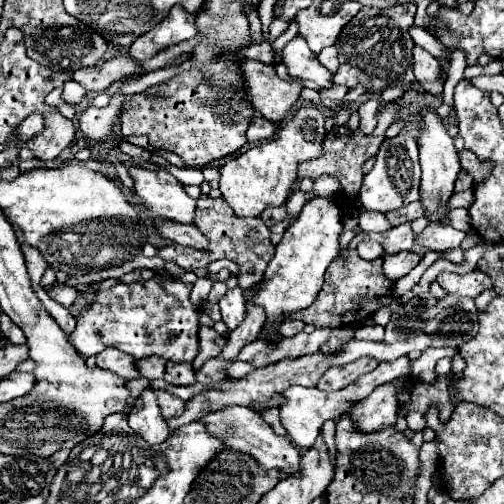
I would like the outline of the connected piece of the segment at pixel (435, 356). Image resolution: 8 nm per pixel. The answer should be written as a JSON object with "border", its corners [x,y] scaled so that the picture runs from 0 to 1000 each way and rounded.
{"border":[[[897,688],[845,692],[829,712],[817,712],[817,748],[841,760],[865,756],[865,736],[861,736],[865,716],[881,708],[899,710],[907,700],[909,694]]]}

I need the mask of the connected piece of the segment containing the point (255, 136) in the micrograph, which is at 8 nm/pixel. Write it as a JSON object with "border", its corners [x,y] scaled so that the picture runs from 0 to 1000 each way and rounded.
{"border":[[[504,232],[492,260],[488,260],[488,272],[496,284],[524,280],[524,276],[536,276],[544,268],[544,256],[548,256],[548,248],[540,240],[528,240],[524,232]]]}

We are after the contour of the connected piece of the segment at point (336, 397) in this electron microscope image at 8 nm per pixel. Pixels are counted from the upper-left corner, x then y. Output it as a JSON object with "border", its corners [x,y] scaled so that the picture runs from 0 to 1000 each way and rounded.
{"border":[[[794,708],[778,720],[754,720],[738,740],[714,748],[706,760],[694,760],[690,768],[675,772],[675,776],[635,776],[627,768],[571,768],[560,784],[563,784],[563,800],[552,808],[556,815],[556,835],[563,843],[563,851],[571,855],[571,867],[603,887],[603,891],[615,891],[643,843],[647,831],[671,831],[690,808],[694,800],[702,796],[718,796],[726,792],[750,764],[758,760],[770,760],[770,756],[782,756],[786,748],[798,748],[798,744],[810,744],[813,740],[813,712],[810,708]]]}

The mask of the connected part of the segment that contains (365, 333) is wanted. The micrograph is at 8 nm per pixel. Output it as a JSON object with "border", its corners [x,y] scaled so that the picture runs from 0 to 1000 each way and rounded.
{"border":[[[722,645],[710,649],[702,661],[706,673],[738,673],[738,677],[754,677],[762,673],[762,649],[758,645]]]}

